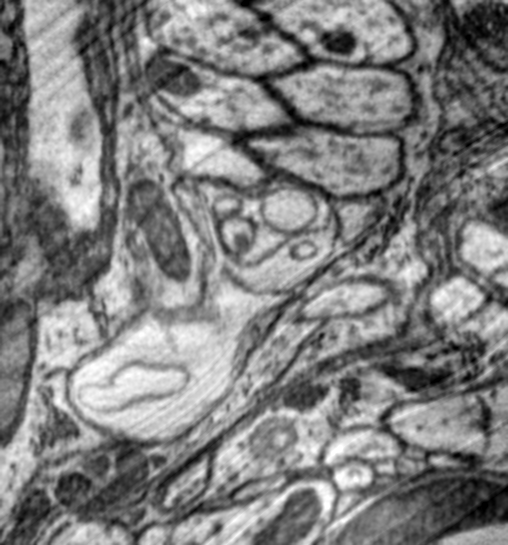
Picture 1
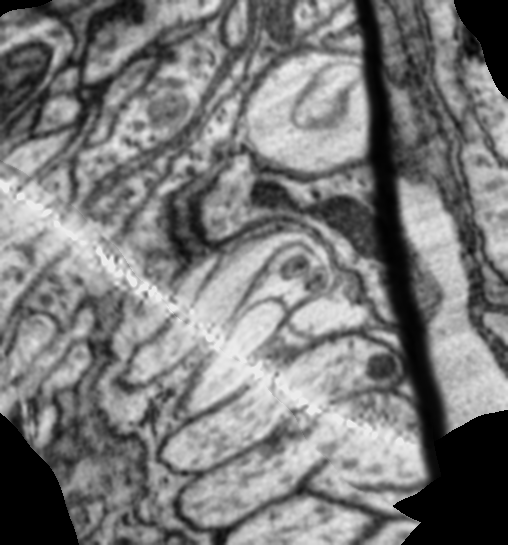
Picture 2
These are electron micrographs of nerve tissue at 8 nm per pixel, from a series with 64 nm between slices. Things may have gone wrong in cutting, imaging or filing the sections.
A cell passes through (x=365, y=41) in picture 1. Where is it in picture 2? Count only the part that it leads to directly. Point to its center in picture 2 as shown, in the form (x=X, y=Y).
(x=294, y=534)

